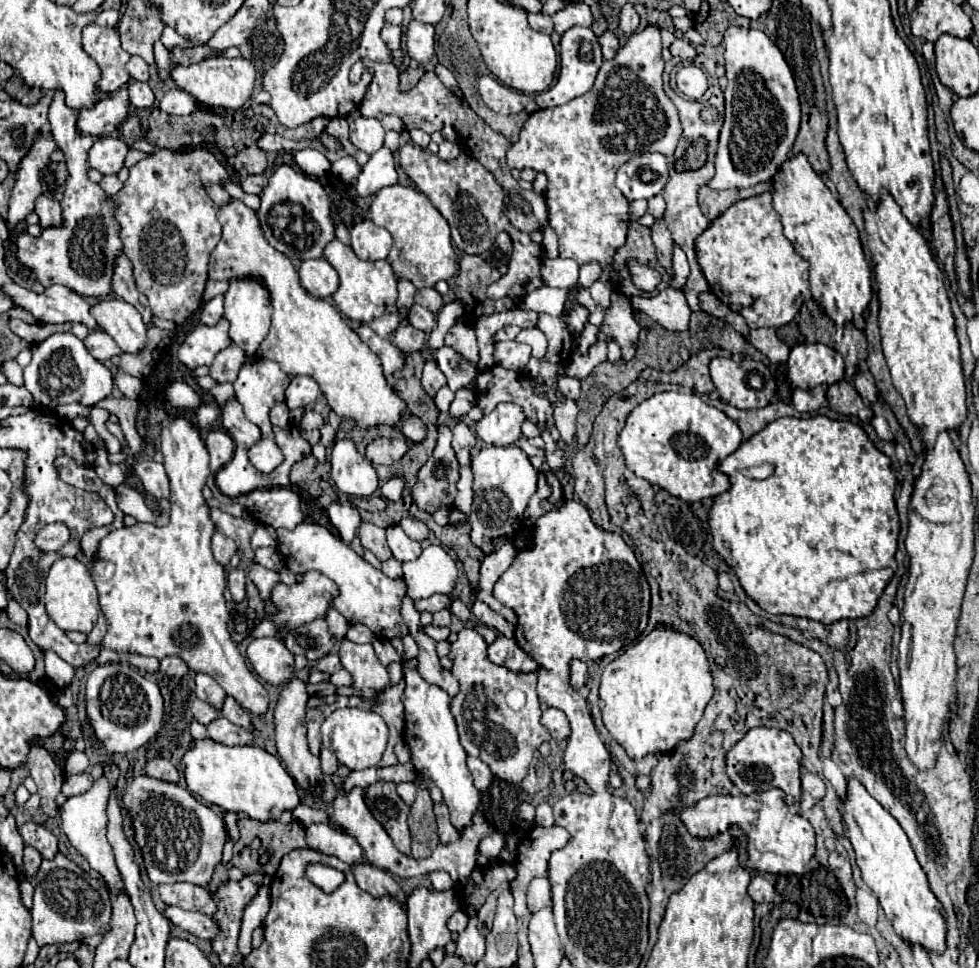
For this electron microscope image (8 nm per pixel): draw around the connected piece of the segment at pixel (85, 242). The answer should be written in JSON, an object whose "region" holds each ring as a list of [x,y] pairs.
{"region":[[[55,91],[53,103],[49,107],[49,125],[53,139],[57,147],[63,151],[69,169],[63,199],[59,201],[63,209],[63,225],[43,227],[39,237],[33,237],[29,233],[19,235],[15,239],[17,259],[21,261],[21,265],[29,267],[37,275],[37,281],[43,287],[59,283],[81,297],[105,299],[107,295],[111,295],[115,259],[123,253],[123,243],[119,237],[121,227],[115,219],[119,205],[99,187],[99,183],[93,183],[87,177],[87,153],[93,143],[89,143],[87,137],[77,135],[75,121],[77,113],[65,107],[65,95],[61,95],[61,91]]]}

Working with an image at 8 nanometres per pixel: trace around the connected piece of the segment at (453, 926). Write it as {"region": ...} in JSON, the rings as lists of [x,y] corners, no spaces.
{"region":[[[457,911],[457,913],[451,915],[447,927],[449,927],[451,931],[455,931],[455,933],[461,933],[461,931],[467,927],[467,921],[469,921],[469,917],[467,917],[463,911]]]}

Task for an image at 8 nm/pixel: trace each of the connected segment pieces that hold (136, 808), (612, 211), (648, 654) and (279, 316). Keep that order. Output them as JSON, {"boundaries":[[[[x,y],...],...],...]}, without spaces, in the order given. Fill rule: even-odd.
{"boundaries":[[[[147,775],[127,779],[121,803],[131,815],[135,843],[143,853],[145,873],[155,885],[181,881],[195,885],[209,883],[229,837],[227,823],[221,813],[215,813],[207,805],[199,803],[179,785]]],[[[649,25],[645,31],[635,33],[609,61],[603,61],[597,81],[589,93],[553,109],[539,109],[531,113],[523,123],[519,141],[507,151],[507,165],[515,169],[535,169],[547,175],[545,201],[549,207],[549,227],[559,237],[559,257],[575,259],[577,263],[597,261],[603,267],[601,281],[615,283],[613,253],[625,243],[627,235],[627,199],[615,187],[615,175],[619,167],[629,161],[639,149],[673,157],[677,141],[681,137],[681,121],[677,107],[663,91],[661,83],[663,59],[661,59],[661,37],[659,27]]],[[[657,627],[629,651],[613,659],[601,675],[599,697],[603,701],[601,717],[607,731],[613,739],[627,751],[627,755],[635,761],[641,761],[649,753],[669,753],[681,741],[689,741],[693,737],[695,725],[699,723],[705,705],[713,697],[713,681],[709,671],[709,661],[703,647],[689,635],[677,633],[673,629]]],[[[229,199],[219,207],[217,219],[223,225],[223,237],[211,251],[209,279],[259,279],[269,291],[273,323],[257,355],[279,363],[281,371],[291,377],[311,375],[337,415],[355,419],[361,427],[395,425],[401,419],[405,403],[387,385],[377,355],[361,343],[359,335],[341,319],[333,303],[311,297],[299,285],[299,275],[291,261],[267,243],[255,211],[239,199]]]]}

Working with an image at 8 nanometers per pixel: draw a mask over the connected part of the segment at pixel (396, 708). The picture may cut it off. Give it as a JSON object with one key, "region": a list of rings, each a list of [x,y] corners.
{"region":[[[401,679],[397,685],[385,689],[385,695],[381,695],[381,707],[371,707],[375,713],[379,713],[383,717],[383,721],[389,727],[387,749],[385,749],[379,765],[397,765],[393,747],[395,747],[395,743],[399,743],[403,739],[403,729],[405,729],[405,715],[403,715],[403,703],[401,703],[403,691],[405,691],[405,681]]]}

